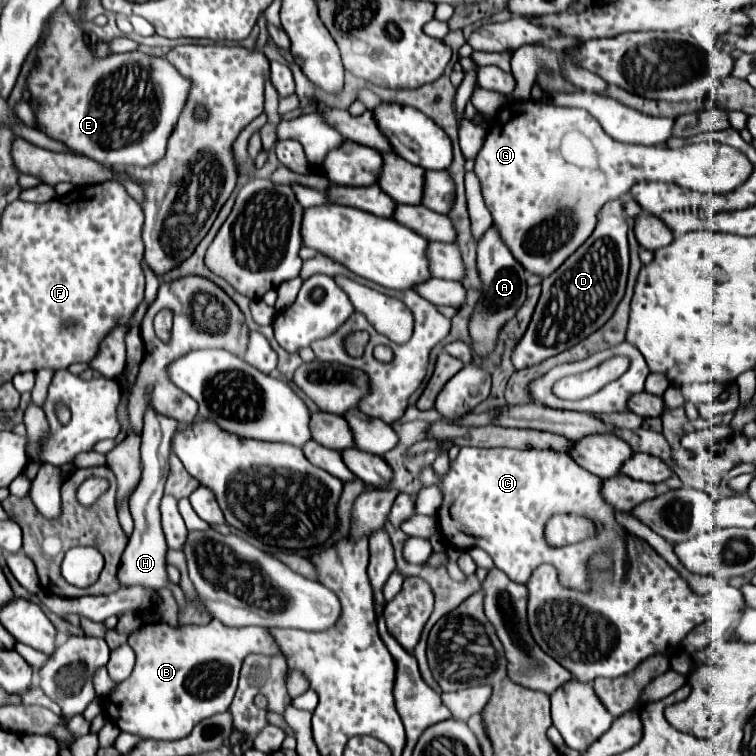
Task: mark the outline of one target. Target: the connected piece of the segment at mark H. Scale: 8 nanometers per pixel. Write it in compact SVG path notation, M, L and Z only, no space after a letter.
M146 408L144 412L144 430L142 430L142 478L136 486L136 490L130 496L130 512L134 518L134 532L130 536L130 542L122 554L122 564L118 568L118 580L120 586L144 586L150 588L154 592L168 588L172 592L172 596L176 598L180 610L186 610L186 598L184 592L180 590L178 584L170 582L168 572L166 572L166 552L168 552L168 544L162 532L162 524L160 524L160 500L162 500L162 490L164 490L164 482L168 476L168 454L170 454L170 446L172 446L172 438L178 430L178 422L162 416L158 412L154 412L154 408Z

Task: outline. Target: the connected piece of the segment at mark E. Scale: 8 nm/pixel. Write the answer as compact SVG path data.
M62 8L60 12L52 14L48 28L48 36L38 48L36 68L28 76L28 90L32 98L40 100L40 108L36 112L40 130L102 164L150 166L160 160L166 152L168 136L184 108L190 82L182 78L178 70L164 58L146 56L142 52L112 54L104 60L90 56L90 50L84 44L84 32L70 16L66 16Z

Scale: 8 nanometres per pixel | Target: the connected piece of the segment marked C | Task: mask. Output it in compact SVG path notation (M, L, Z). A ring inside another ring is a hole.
M464 446L460 448L460 454L456 460L450 462L450 470L444 476L438 476L432 466L424 466L420 470L420 482L422 486L438 486L442 492L442 506L438 510L438 527L448 546L458 550L468 548L482 548L486 550L496 568L500 568L512 582L526 584L532 576L532 572L538 568L538 564L552 564L558 570L558 580L564 588L576 590L576 592L590 592L592 590L592 578L590 578L590 558L594 554L608 554L608 558L614 562L616 568L622 572L630 568L630 552L628 552L628 540L636 538L630 534L618 520L616 512L608 502L604 502L602 496L602 480L594 476L592 472L580 468L568 454L560 452L548 452L548 450L514 450L514 448L476 448L476 446ZM568 512L568 514L584 514L594 520L604 522L604 532L598 534L594 540L588 538L580 544L564 546L558 550L552 550L544 542L544 524L552 514Z

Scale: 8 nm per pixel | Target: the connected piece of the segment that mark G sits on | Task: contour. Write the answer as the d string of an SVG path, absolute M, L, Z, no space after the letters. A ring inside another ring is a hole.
M512 100L494 118L486 142L476 156L474 172L482 182L486 206L520 264L542 278L550 276L570 254L574 254L596 228L598 210L622 194L630 192L636 182L666 182L704 194L730 194L752 174L752 162L736 148L702 142L678 150L666 146L630 146L612 140L598 128L596 118L582 108L564 108L534 100Z

